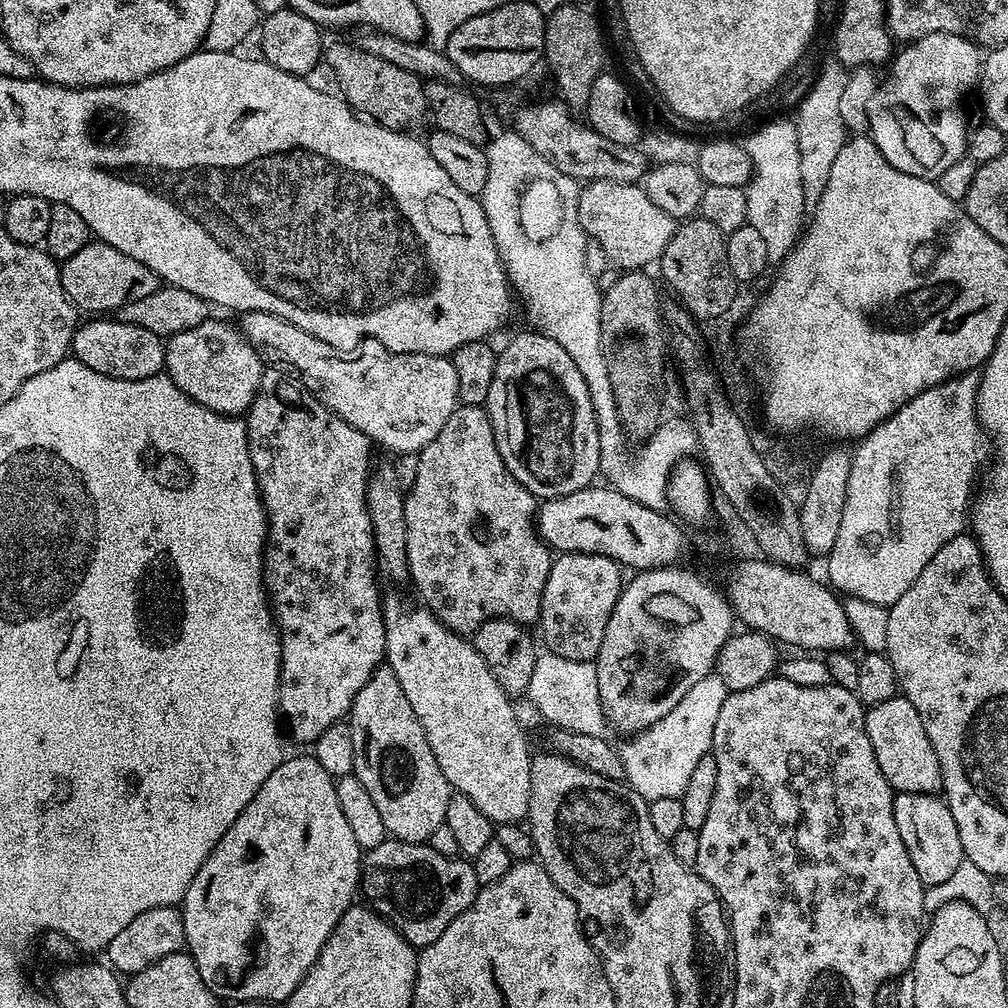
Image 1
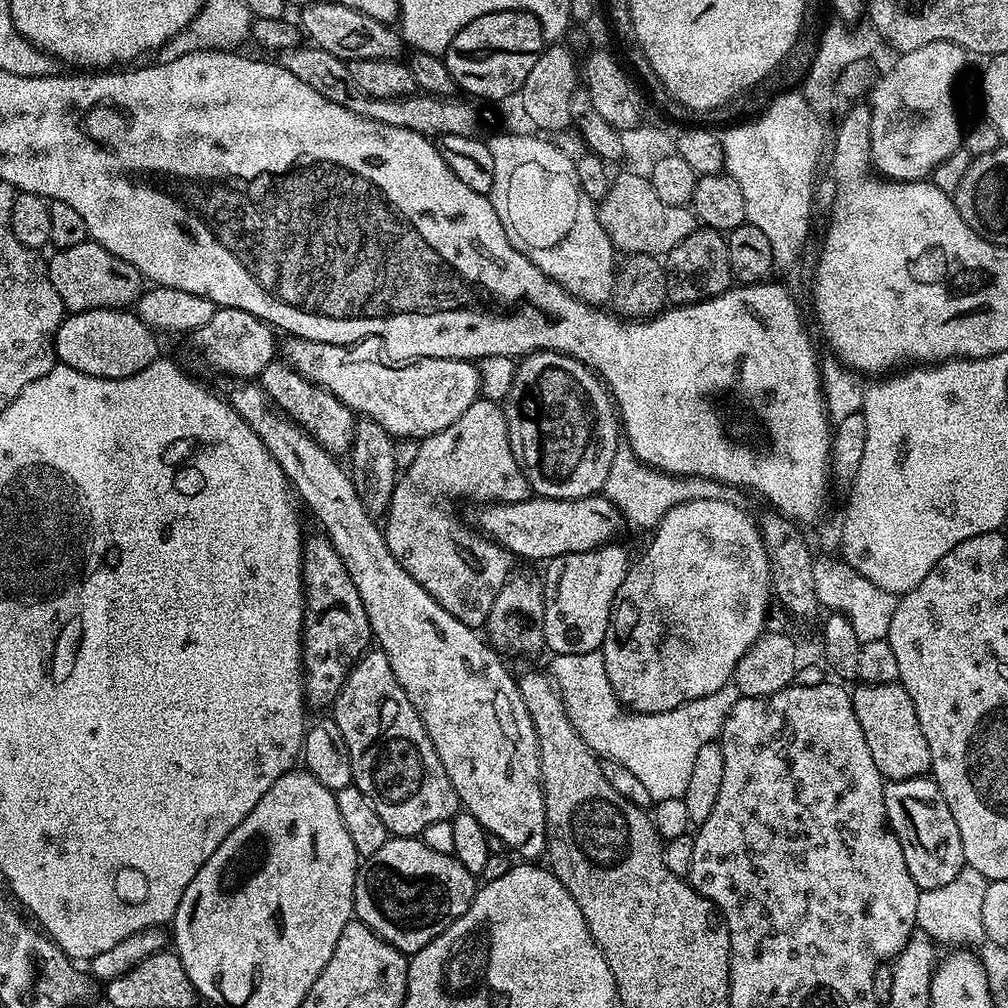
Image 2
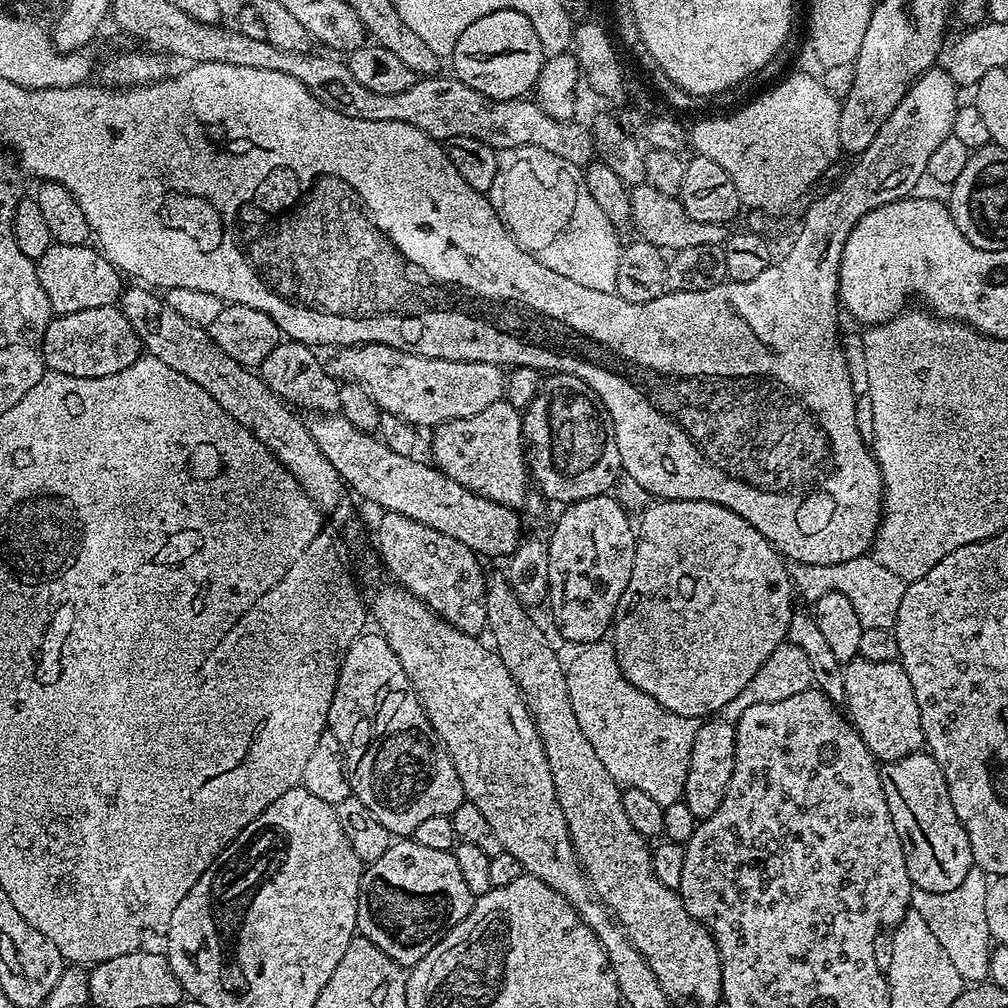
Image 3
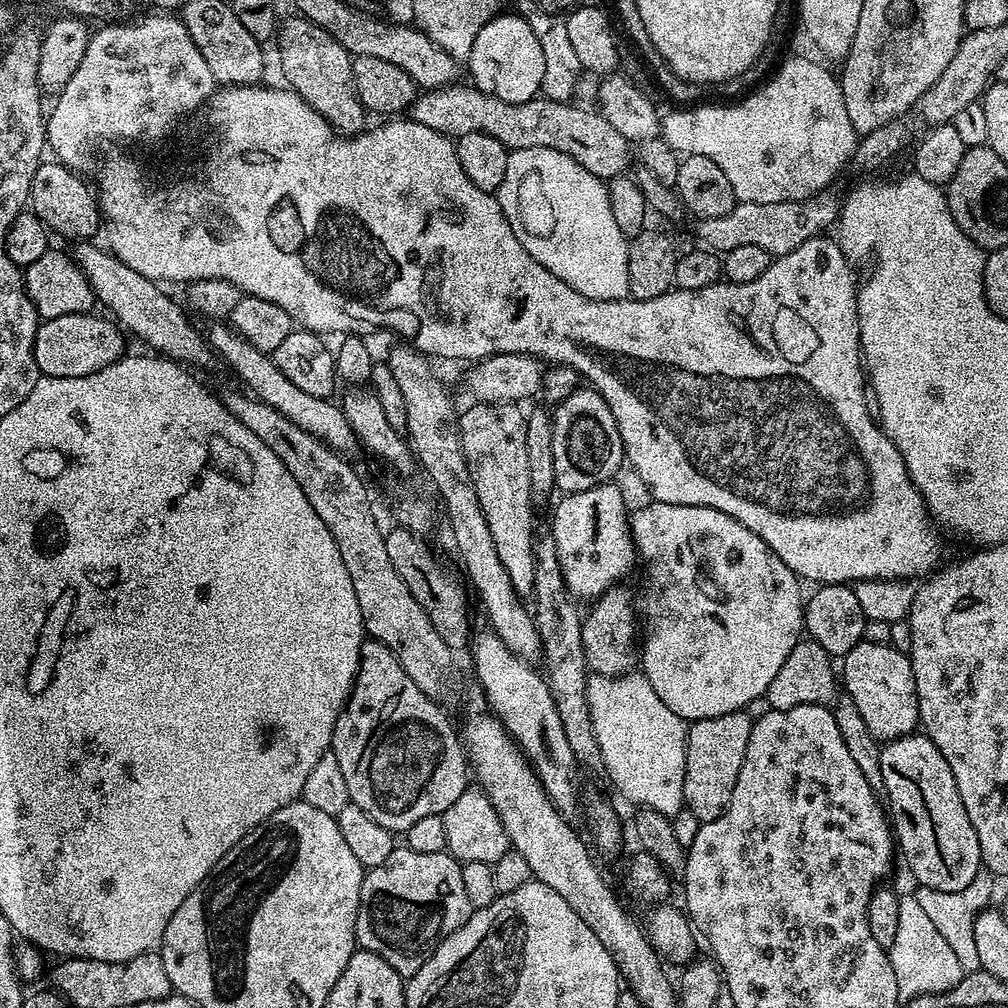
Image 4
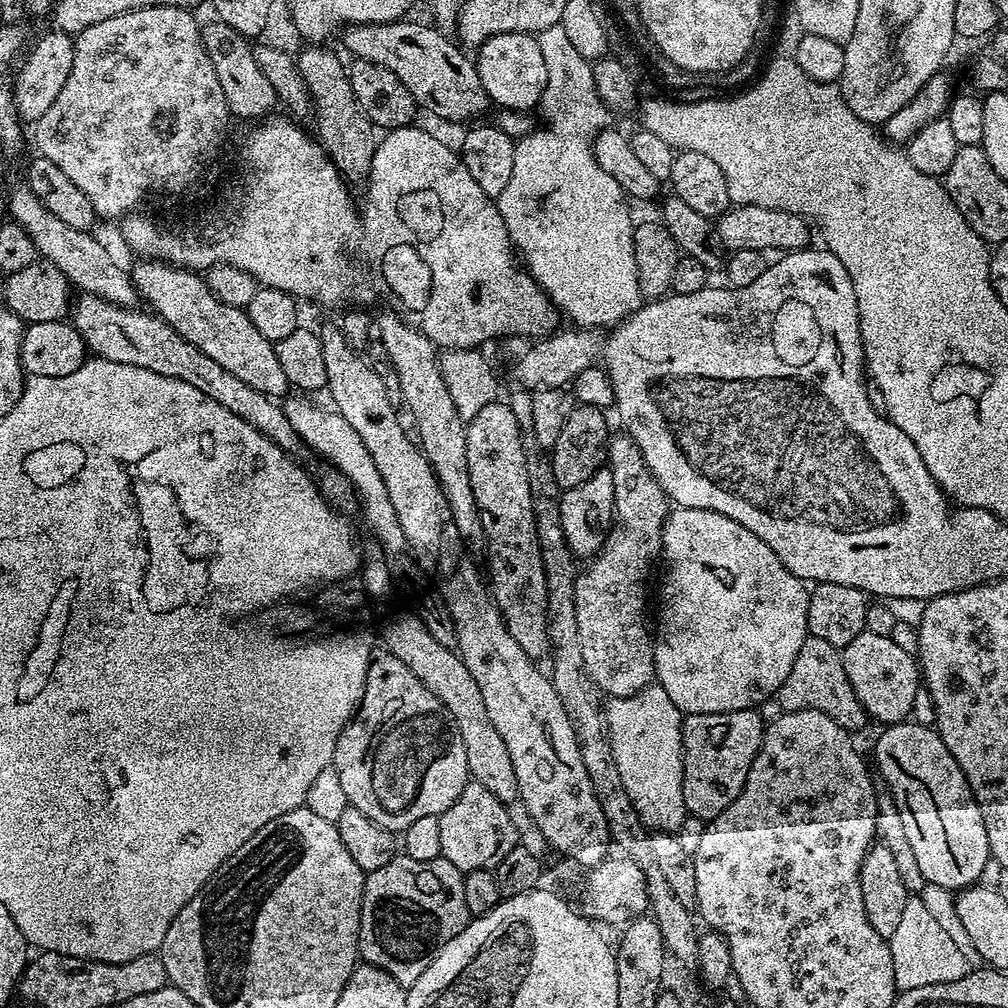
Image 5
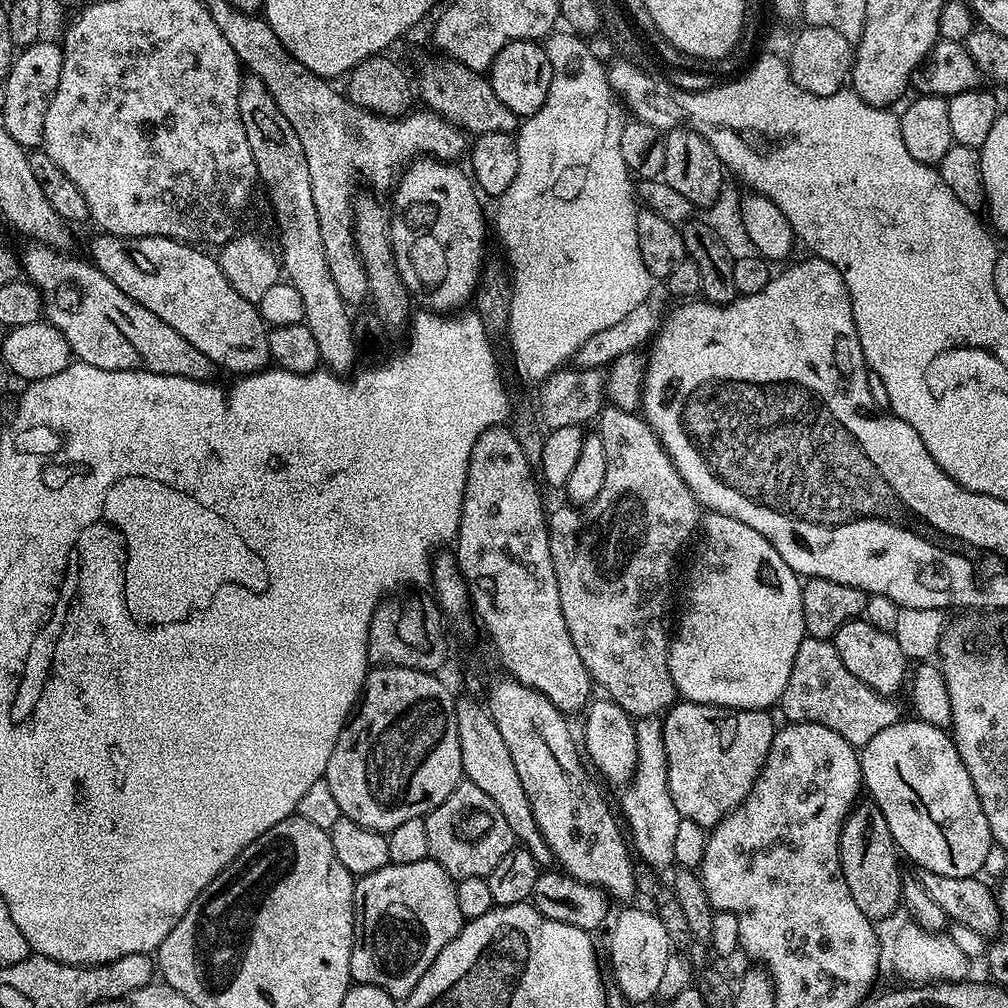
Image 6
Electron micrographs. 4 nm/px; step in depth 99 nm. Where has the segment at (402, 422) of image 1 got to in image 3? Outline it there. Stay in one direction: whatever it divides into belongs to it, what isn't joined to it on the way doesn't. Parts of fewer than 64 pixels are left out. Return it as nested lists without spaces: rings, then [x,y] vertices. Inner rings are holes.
[[[363,344],[361,346],[344,346],[330,360],[330,371],[337,381],[355,382],[361,384],[374,398],[381,413],[389,412],[404,419],[406,423],[419,426],[421,429],[431,429],[447,420],[470,418],[470,414],[478,414],[478,410],[486,410],[494,402],[505,399],[506,372],[501,365],[486,362],[470,362],[469,360],[439,360],[418,356],[415,352],[399,352],[385,344]]]

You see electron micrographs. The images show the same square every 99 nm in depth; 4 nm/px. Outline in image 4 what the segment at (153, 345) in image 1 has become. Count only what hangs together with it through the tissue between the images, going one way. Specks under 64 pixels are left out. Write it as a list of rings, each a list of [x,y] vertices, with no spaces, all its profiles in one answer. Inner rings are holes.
[[[79,312],[37,323],[34,362],[41,376],[82,378],[110,366],[125,355],[125,333],[111,319],[96,315]]]

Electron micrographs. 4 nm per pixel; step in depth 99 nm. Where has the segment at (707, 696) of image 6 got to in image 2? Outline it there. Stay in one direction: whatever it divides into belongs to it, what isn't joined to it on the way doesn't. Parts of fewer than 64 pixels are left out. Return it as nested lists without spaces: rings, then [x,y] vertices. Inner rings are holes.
[[[691,498],[684,504],[676,505],[672,510],[665,514],[659,525],[657,525],[654,531],[651,533],[652,541],[648,544],[648,549],[641,554],[640,557],[635,557],[634,563],[629,567],[626,578],[622,582],[622,586],[618,590],[618,594],[614,598],[612,603],[612,609],[610,610],[610,622],[606,626],[606,638],[604,639],[604,647],[602,649],[604,654],[604,661],[606,662],[606,678],[610,678],[610,686],[614,690],[614,694],[619,698],[620,703],[625,708],[633,712],[665,712],[666,710],[674,710],[680,704],[685,704],[696,698],[702,698],[706,694],[714,694],[714,690],[722,690],[722,686],[726,686],[736,675],[736,667],[738,662],[742,658],[742,654],[746,654],[746,650],[750,650],[750,646],[754,646],[754,642],[759,636],[764,635],[766,631],[766,625],[764,625],[764,619],[768,616],[768,603],[773,603],[774,591],[772,588],[772,567],[768,561],[768,555],[766,554],[766,548],[760,537],[760,529],[755,519],[751,520],[742,509],[736,504],[731,504],[728,500],[697,500],[697,498]]]

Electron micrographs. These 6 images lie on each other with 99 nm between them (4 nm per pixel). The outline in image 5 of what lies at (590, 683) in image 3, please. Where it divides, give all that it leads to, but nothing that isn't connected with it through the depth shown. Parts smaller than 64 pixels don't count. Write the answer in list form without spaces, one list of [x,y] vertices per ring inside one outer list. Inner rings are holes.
[[[655,682],[634,696],[613,696],[607,701],[608,737],[614,762],[622,774],[622,786],[649,829],[675,834],[688,815],[682,798],[684,747],[682,713],[670,702],[670,694]]]

